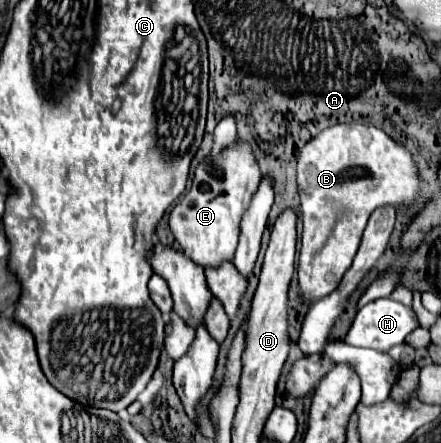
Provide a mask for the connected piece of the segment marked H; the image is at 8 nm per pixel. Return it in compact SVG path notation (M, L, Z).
M387 297L387 299L371 301L369 305L365 305L357 313L357 317L355 317L349 333L345 335L345 341L349 345L355 345L355 347L369 347L369 349L375 349L375 351L387 351L393 345L403 343L405 337L415 327L419 327L419 321L417 321L417 315L413 313L413 309L405 307L403 303L397 303L397 301L393 301L393 299Z

